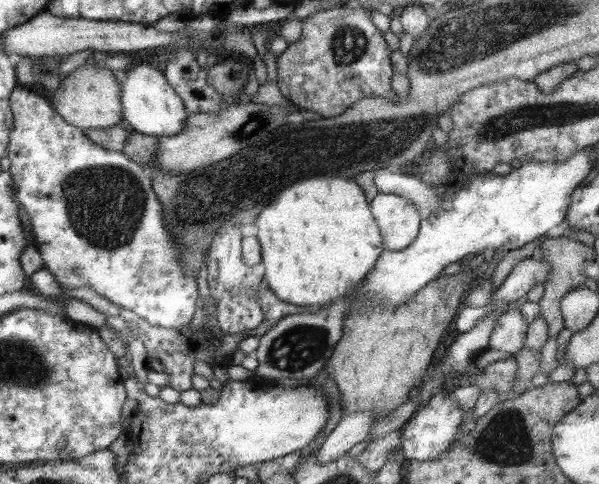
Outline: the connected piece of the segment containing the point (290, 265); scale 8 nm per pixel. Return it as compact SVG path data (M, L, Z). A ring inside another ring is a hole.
M314 177L287 187L269 207L263 208L254 224L257 226L256 238L260 243L260 261L264 267L262 278L267 289L287 304L319 309L341 300L353 285L357 286L357 281L363 279L363 275L375 265L375 260L379 259L384 249L382 233L373 213L369 213L370 205L365 199L362 187L352 179ZM319 197L335 199L321 203Z

